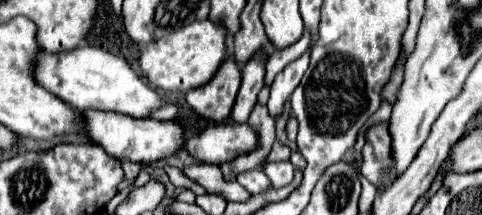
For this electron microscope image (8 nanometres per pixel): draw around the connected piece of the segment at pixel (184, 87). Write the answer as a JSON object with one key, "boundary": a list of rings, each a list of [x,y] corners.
{"boundary":[[[210,20],[192,22],[168,36],[162,36],[160,40],[148,42],[140,48],[138,66],[144,74],[144,78],[158,88],[166,92],[188,92],[190,88],[198,88],[206,84],[222,60],[226,58],[226,30],[222,26],[212,24]]]}

